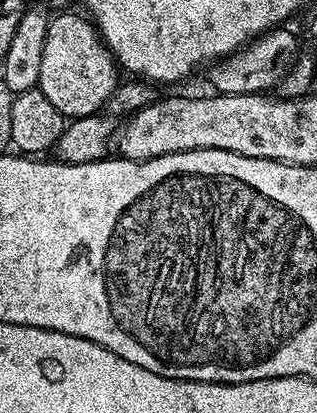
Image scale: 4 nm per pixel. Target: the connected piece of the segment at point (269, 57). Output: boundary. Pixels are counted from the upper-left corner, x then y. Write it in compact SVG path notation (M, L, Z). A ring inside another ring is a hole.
M277 27L251 40L239 51L226 59L213 64L208 70L208 79L217 94L253 95L269 92L285 78L300 50L300 39L288 30L288 27Z

